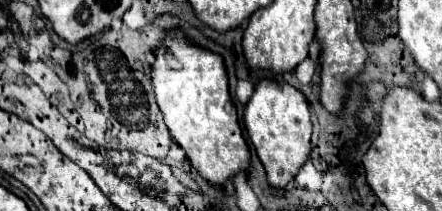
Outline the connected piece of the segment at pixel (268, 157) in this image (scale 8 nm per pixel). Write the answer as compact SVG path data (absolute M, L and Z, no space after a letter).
M263 79L245 107L245 129L267 171L267 181L281 189L307 163L311 153L311 113L301 91L275 79Z

